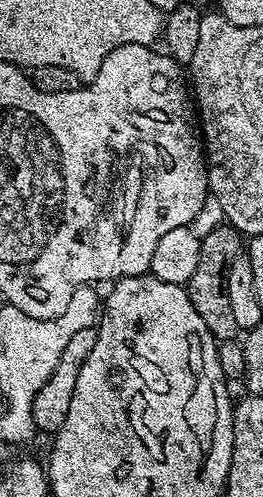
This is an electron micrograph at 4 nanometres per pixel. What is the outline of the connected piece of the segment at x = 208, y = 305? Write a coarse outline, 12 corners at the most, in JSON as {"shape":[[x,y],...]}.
{"shape":[[202,233],[189,299],[221,344],[238,337],[225,277],[243,235]]}

